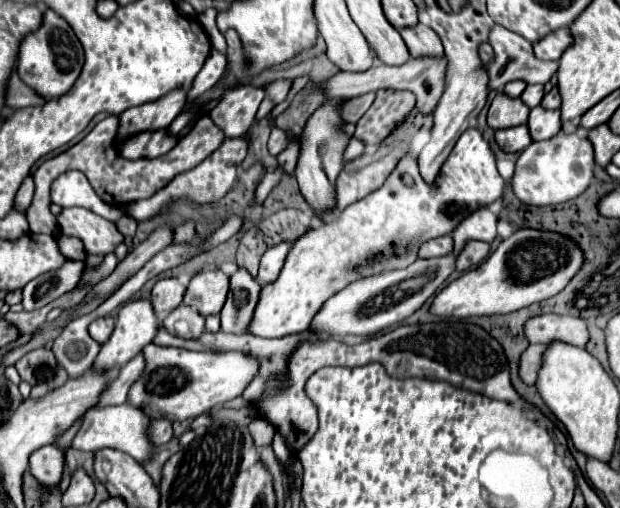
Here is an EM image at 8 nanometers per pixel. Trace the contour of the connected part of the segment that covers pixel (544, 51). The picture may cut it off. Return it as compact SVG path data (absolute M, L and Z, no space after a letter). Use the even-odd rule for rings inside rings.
M557 29L555 33L549 33L541 41L537 41L533 45L533 49L535 49L537 59L541 59L541 61L557 61L569 45L571 45L569 31L567 29Z

